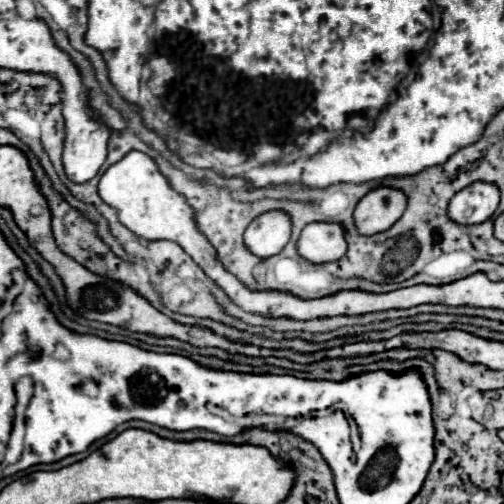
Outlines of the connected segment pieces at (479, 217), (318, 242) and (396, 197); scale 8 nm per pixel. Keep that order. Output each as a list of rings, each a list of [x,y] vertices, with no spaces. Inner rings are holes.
[[[475,182],[473,186],[467,186],[451,198],[447,216],[461,226],[471,226],[489,220],[495,214],[497,206],[499,190],[493,184]]]
[[[315,222],[305,226],[297,242],[297,254],[311,264],[325,264],[343,258],[347,242],[339,224]]]
[[[377,188],[369,192],[355,208],[355,226],[363,236],[373,236],[389,230],[405,212],[407,198],[399,190]]]

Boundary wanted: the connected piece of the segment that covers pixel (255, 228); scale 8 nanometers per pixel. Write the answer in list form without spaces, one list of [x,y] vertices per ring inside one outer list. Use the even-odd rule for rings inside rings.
[[[281,210],[265,212],[257,216],[243,234],[245,248],[257,258],[269,258],[279,254],[291,238],[289,216]]]

